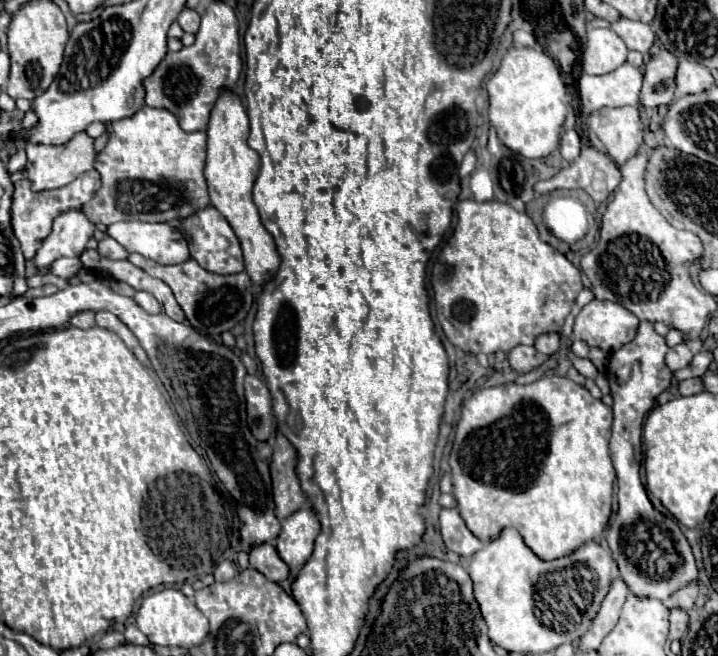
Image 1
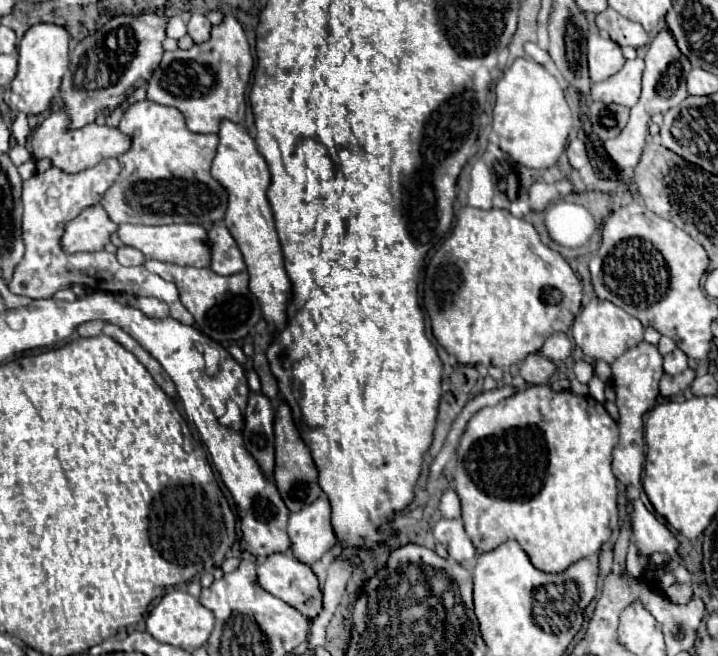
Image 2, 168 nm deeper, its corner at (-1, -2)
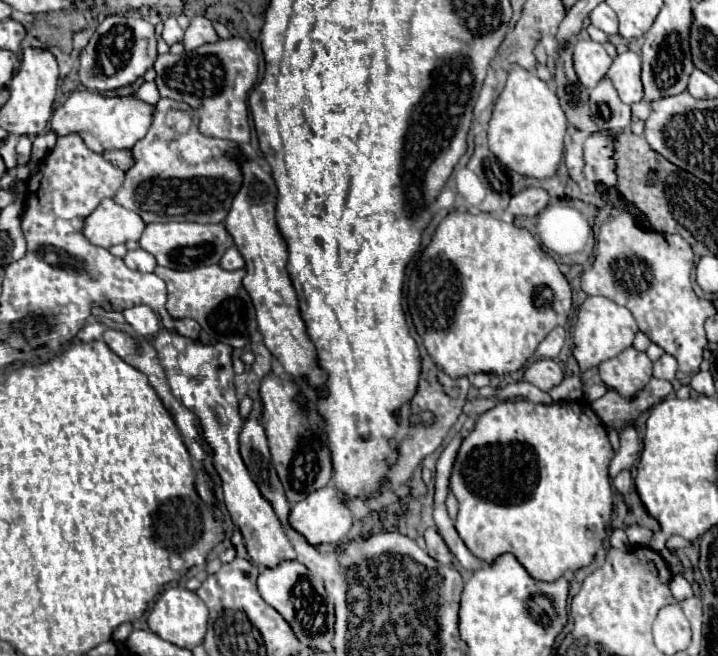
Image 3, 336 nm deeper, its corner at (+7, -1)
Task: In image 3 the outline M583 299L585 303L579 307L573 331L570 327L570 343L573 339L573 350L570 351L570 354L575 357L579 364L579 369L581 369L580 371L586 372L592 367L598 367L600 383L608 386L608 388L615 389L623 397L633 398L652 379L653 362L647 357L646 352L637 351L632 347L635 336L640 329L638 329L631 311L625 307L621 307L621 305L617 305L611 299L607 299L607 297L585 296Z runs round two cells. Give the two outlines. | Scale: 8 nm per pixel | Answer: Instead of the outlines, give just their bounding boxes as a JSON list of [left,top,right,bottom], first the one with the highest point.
[[570,296,638,372],[598,349,653,398]]

